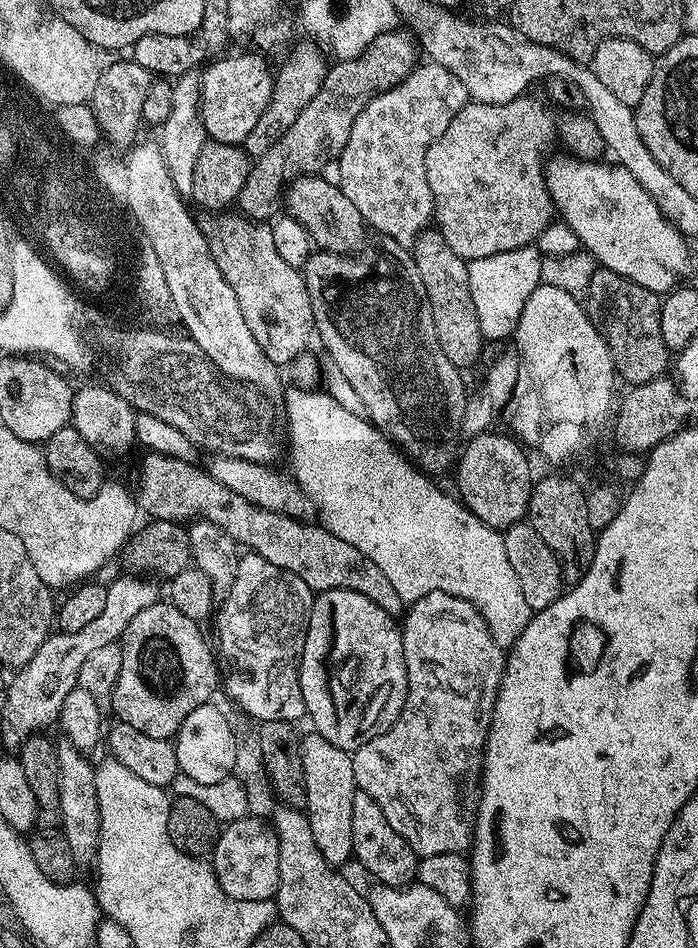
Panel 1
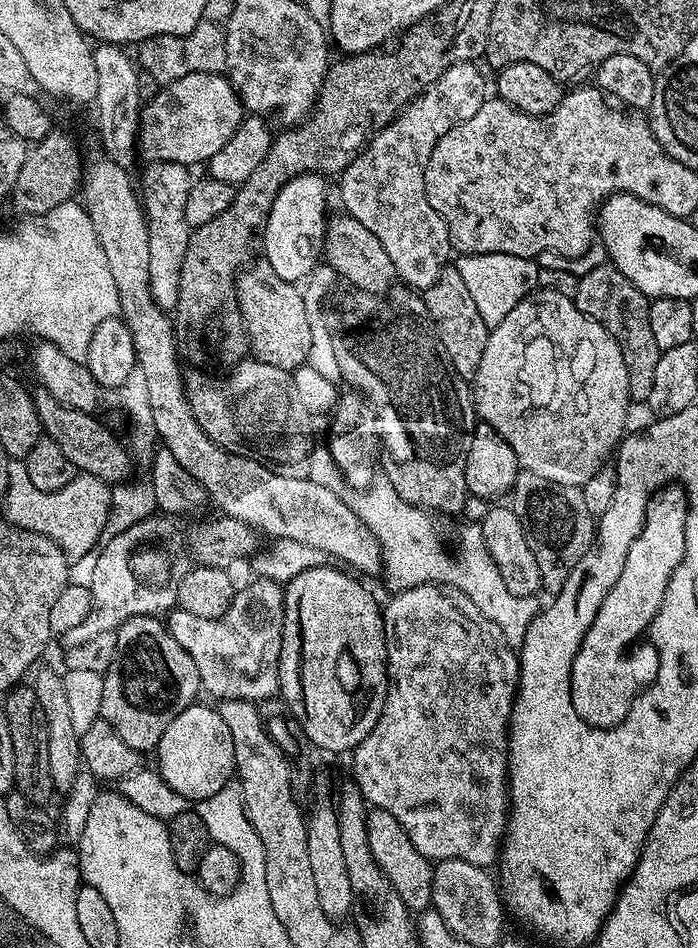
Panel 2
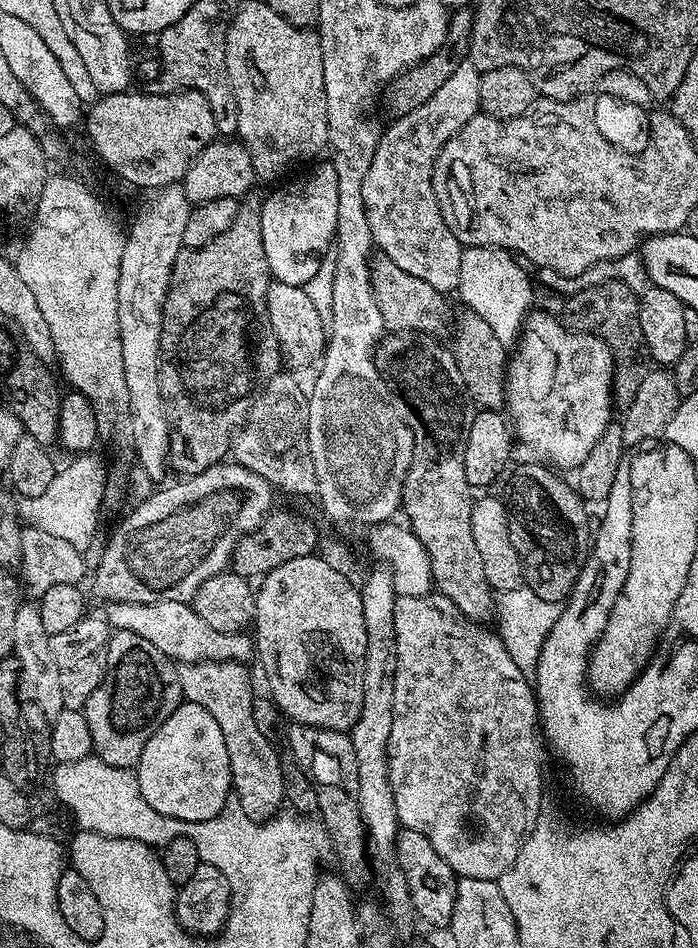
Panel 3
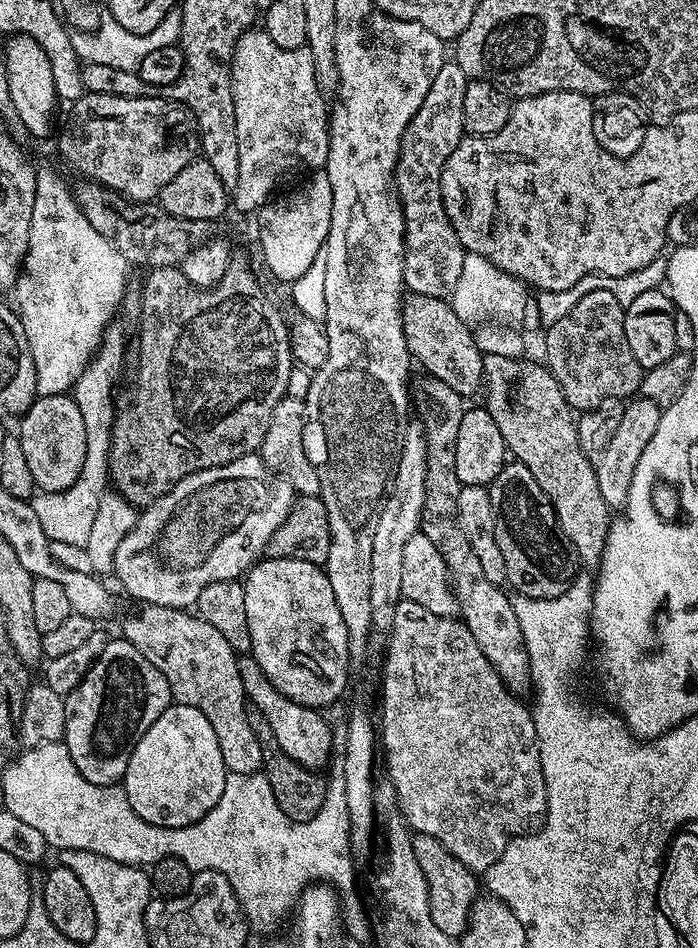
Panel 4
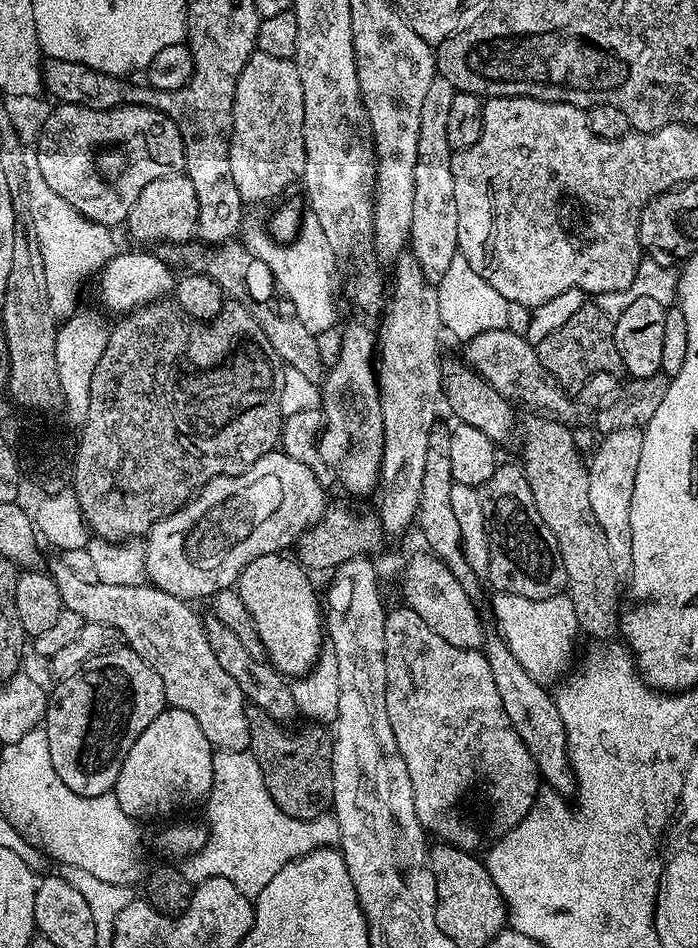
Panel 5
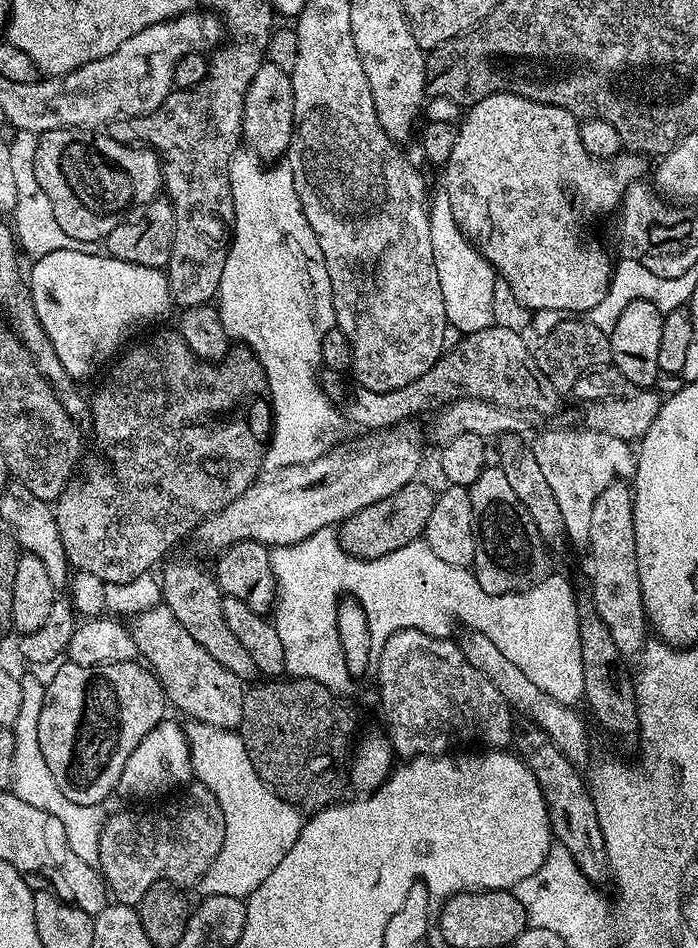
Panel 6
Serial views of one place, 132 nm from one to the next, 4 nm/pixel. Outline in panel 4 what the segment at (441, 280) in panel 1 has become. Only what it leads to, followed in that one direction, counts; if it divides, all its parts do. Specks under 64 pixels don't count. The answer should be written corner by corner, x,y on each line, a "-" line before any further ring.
498,354
485,355
483,403
490,418
494,418
494,426
502,430
505,449
511,455
513,452
515,463
526,466
534,474
534,482
542,486
577,561
592,568
588,570
599,569
608,537
610,509
602,498
602,490
598,490
596,465
582,454
574,410
566,402
554,374
543,363
522,361

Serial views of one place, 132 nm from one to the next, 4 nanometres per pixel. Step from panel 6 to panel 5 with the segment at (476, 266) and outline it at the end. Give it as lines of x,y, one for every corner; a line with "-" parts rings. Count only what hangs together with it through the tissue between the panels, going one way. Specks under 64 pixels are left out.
457,254
454,262
450,262
446,278
442,278
436,288
436,297
441,325
447,331
449,328
461,342
472,340
483,332
508,326
508,300
502,298
502,294
498,294
498,290
494,290
486,278
478,278
478,274
470,270
470,262
466,262
462,255

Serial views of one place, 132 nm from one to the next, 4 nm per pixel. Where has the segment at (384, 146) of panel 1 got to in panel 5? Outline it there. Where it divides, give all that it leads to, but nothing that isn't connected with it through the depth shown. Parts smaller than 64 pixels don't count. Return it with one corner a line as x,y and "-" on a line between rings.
442,118
425,119
418,126
418,162
414,166
414,218
410,233
410,252
416,257
424,277
439,285
450,262
458,254
458,206
454,206
454,150
446,136
446,122

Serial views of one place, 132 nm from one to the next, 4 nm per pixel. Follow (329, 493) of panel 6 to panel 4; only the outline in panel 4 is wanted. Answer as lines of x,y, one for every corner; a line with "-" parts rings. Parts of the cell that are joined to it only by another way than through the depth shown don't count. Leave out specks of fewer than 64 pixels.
259,455
240,456
234,462
223,464
217,468
207,468
201,472
190,474
186,478
182,478
182,482
178,482
176,488
171,488
162,498
158,498
153,504
149,504
137,515
136,525
126,534
126,538
118,545
117,553
114,554
114,576
120,579
120,584
133,596
136,600
141,600
141,605
147,606
166,606
167,608
183,608
191,609
195,605
198,594
202,594
202,590
206,590
206,586
210,582
222,582
223,580
240,580
247,573
253,564
257,563
258,558
265,555
270,538
274,534
274,530
278,530
278,526
282,526
282,522
286,522
286,518
292,509
292,501
294,493
290,482
286,482
277,472
271,472
266,467
264,461

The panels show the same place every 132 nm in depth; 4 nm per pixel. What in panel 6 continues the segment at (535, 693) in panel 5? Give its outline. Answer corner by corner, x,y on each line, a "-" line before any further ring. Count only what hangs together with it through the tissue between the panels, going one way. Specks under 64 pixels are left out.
531,722
525,723
524,726
525,728
517,727
515,729
514,748
520,759
527,764
528,769
538,778
538,786
542,790
545,802
548,804
548,817
550,818
555,843
559,847
565,848
574,858
578,870
582,870
582,874
587,880
592,881
597,886
603,885
603,880
607,881
610,876
608,855
606,854
606,838
602,838
602,826
598,822
598,810
596,809
596,801
592,798
589,781
585,777
584,780
580,777
581,769
568,760
566,754
558,748
543,729

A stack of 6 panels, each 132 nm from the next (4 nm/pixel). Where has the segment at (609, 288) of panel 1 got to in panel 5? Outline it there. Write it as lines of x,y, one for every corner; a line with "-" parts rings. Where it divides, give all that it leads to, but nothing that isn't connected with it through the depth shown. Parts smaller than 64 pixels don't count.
585,302
558,330
538,345
542,366
566,390
579,390
594,374
619,373
622,358
614,346
614,320
596,302

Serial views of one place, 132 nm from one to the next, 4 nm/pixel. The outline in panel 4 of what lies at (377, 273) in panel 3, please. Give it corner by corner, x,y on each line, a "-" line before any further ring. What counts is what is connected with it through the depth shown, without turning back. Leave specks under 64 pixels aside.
413,292
402,300
400,318
411,359
421,364
427,375
446,382
459,396
471,398
484,383
484,358
476,344
473,329
462,322
447,299

